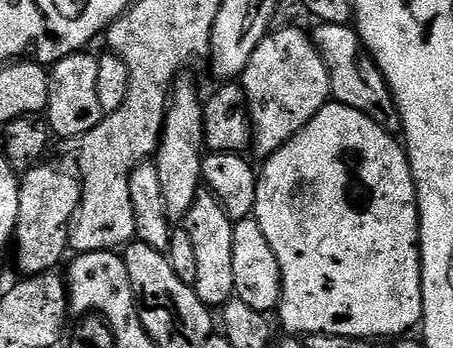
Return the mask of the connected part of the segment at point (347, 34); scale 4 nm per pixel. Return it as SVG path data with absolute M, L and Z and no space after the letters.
M325 22L317 25L317 27L317 30L314 30L314 41L316 46L319 47L320 55L324 58L324 63L328 69L330 88L332 89L331 97L335 101L346 104L350 108L354 108L358 112L370 116L386 133L393 136L399 135L403 131L404 125L402 124L402 116L398 112L398 104L394 100L394 96L390 92L390 88L386 84L382 72L376 67L376 62L372 59L372 55L364 49L360 41L360 35L356 33L351 25L343 26L342 24Z

